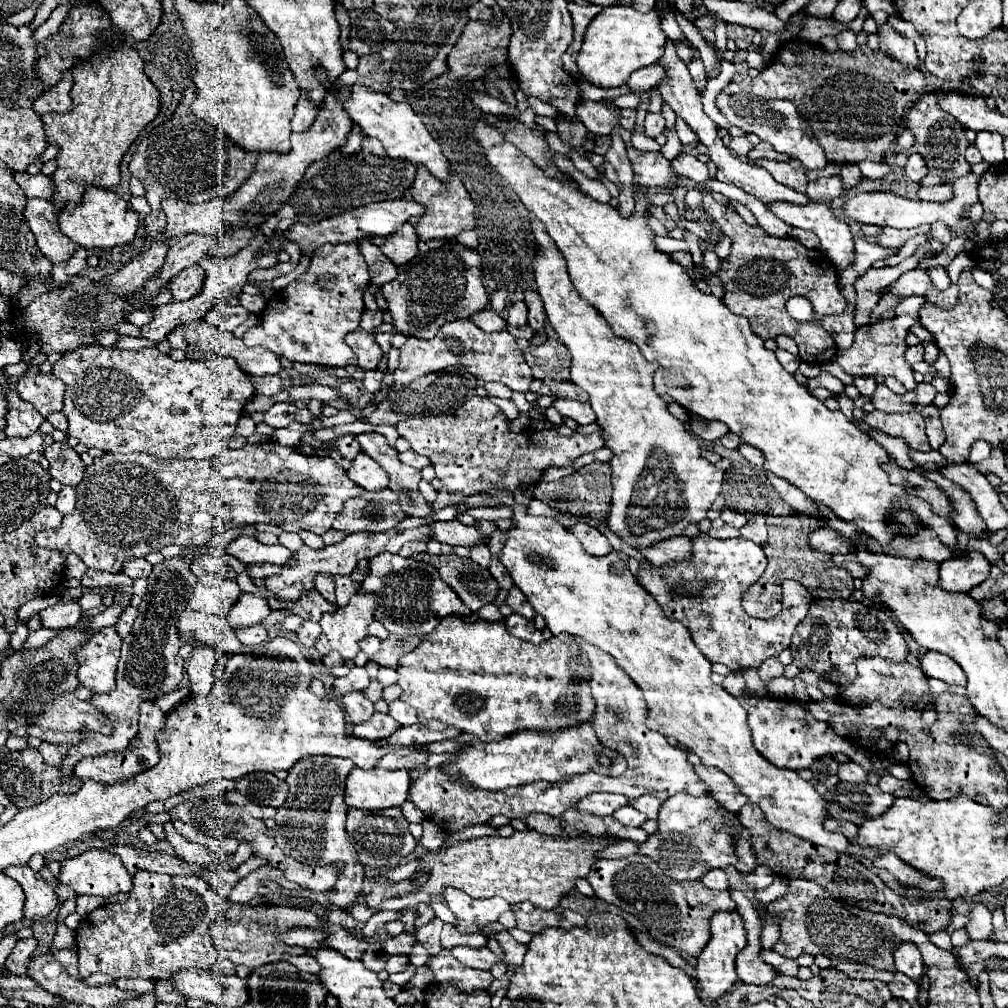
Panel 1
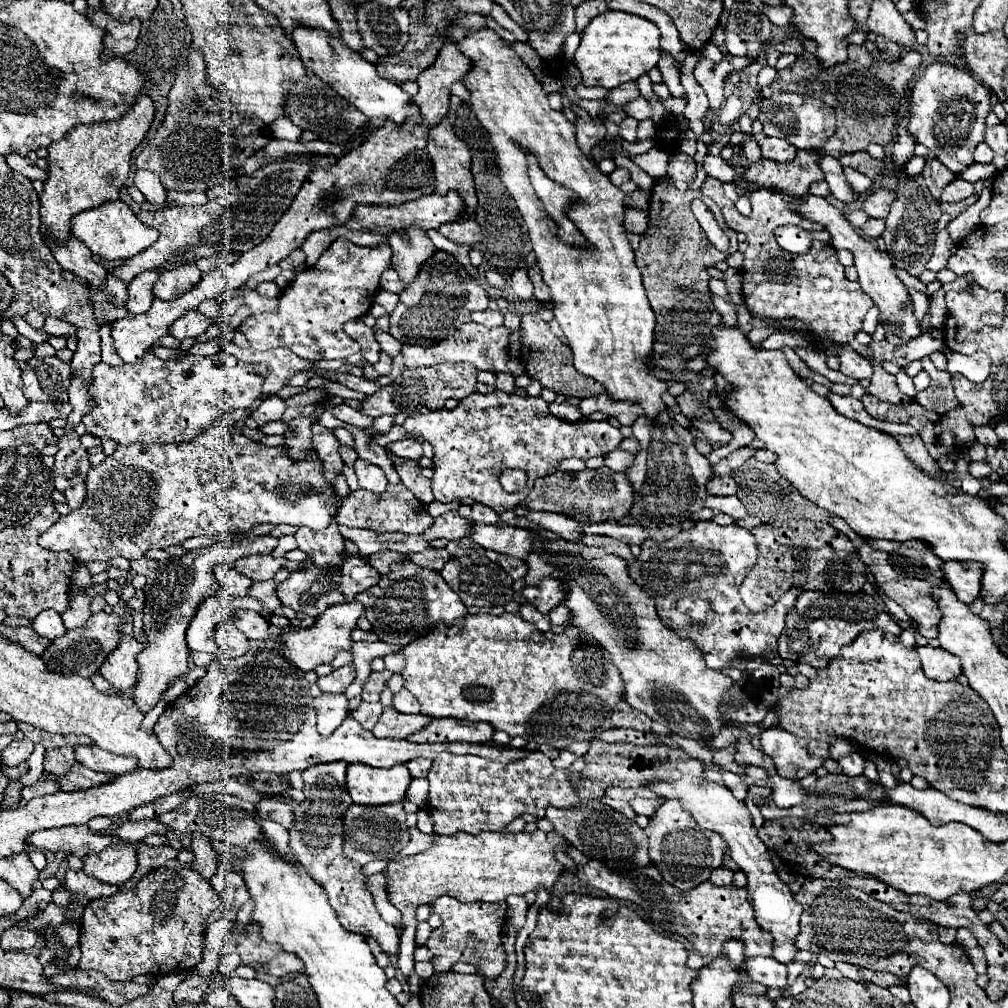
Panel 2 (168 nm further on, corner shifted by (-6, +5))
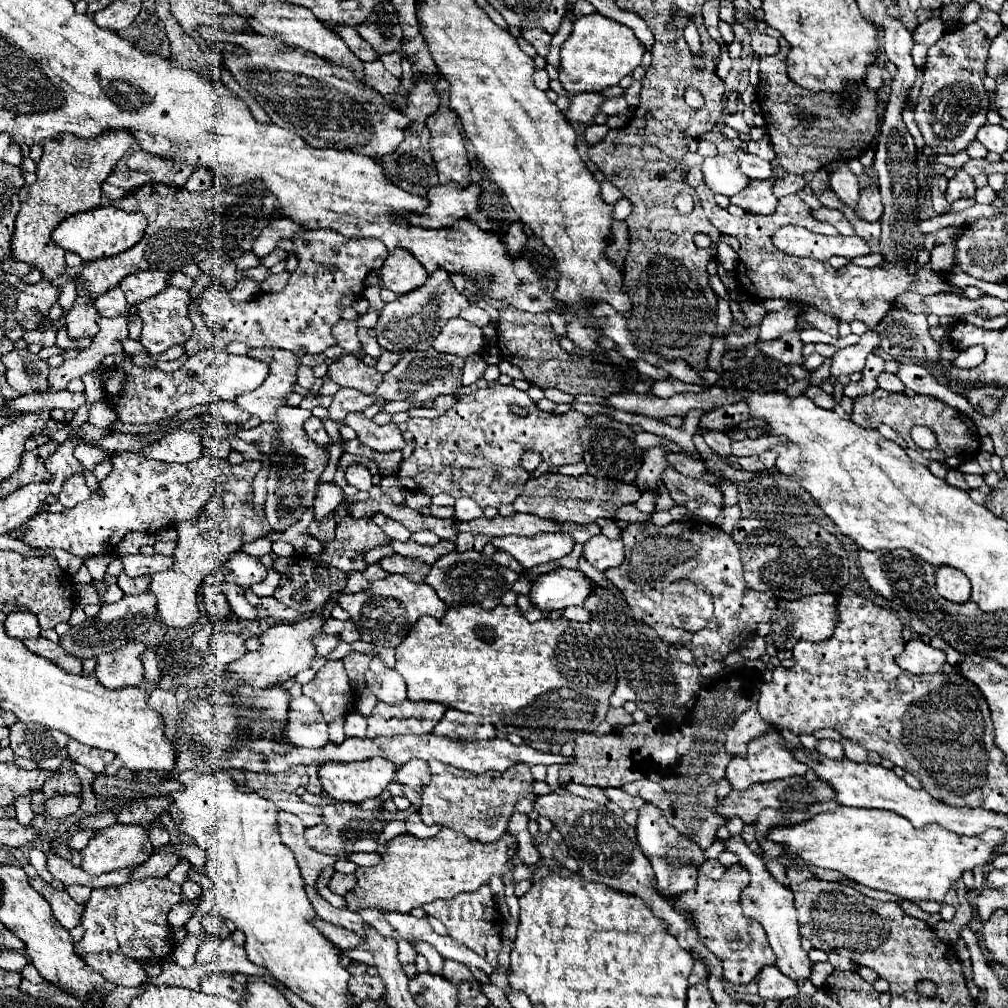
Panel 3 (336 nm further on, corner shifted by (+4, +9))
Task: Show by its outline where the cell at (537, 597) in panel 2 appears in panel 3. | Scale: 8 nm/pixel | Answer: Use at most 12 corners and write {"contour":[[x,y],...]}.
{"contour":[[582,571],[538,575],[530,601],[542,611],[582,605],[592,583]]}

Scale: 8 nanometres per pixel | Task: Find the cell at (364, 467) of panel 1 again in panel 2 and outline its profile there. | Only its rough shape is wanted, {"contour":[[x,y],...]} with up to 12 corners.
{"contour":[[356,461],[362,489],[382,493],[388,485],[384,471],[376,465]]}

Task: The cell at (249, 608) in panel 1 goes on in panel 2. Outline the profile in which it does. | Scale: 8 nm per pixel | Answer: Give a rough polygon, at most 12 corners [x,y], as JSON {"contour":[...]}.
{"contour":[[258,581],[250,595],[272,611],[280,609],[276,581]]}

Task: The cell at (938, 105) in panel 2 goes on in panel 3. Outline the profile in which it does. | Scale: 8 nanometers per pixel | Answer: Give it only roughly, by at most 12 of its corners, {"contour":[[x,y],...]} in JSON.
{"contour":[[982,11],[926,55],[916,125],[934,153],[986,123],[980,81],[1000,17]]}

